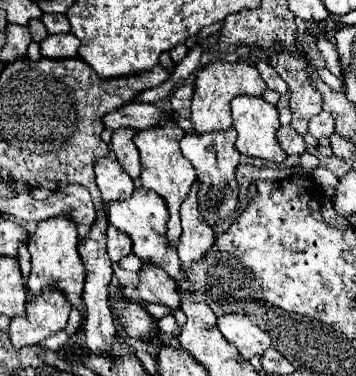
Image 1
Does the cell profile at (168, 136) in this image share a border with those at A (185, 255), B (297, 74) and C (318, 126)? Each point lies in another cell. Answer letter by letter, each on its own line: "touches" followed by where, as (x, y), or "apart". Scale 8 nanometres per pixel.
A: touches (180, 211)
B: apart
C: apart

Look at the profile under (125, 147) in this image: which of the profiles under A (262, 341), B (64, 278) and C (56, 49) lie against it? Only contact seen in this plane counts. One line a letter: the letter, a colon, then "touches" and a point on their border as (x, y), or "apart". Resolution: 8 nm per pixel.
A: apart
B: apart
C: apart

